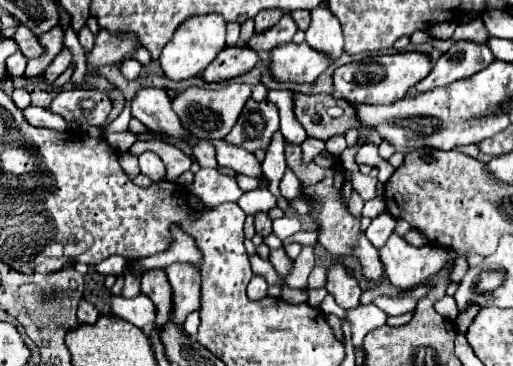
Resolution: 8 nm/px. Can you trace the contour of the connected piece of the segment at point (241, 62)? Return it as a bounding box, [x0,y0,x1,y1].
[203,45,259,83]

